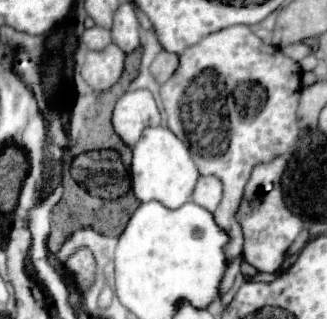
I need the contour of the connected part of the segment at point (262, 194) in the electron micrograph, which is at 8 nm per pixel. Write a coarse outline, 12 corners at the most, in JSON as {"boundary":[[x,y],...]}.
{"boundary":[[290,154],[258,164],[238,222],[244,260],[278,272],[304,222],[282,200]]}

